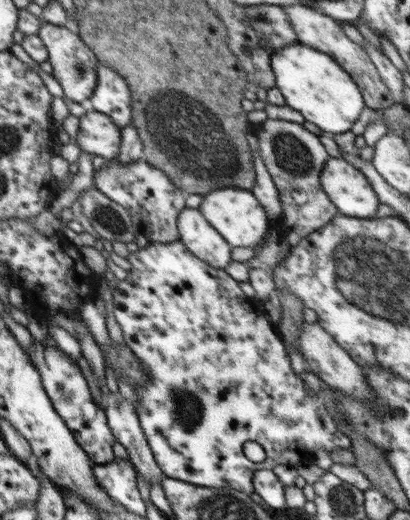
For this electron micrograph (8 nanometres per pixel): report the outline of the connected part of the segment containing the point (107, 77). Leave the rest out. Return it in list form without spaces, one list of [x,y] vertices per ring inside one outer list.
[[[107,65],[97,66],[97,85],[88,100],[93,110],[106,114],[121,130],[131,124],[131,92],[126,81]]]

